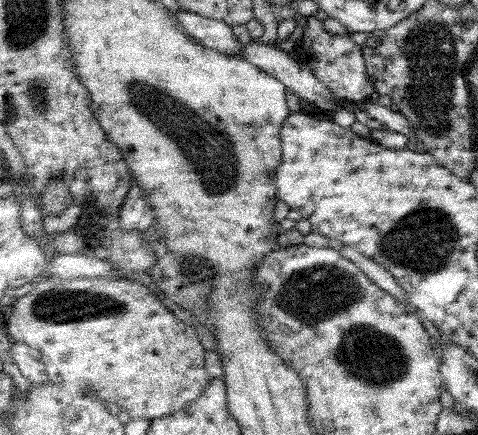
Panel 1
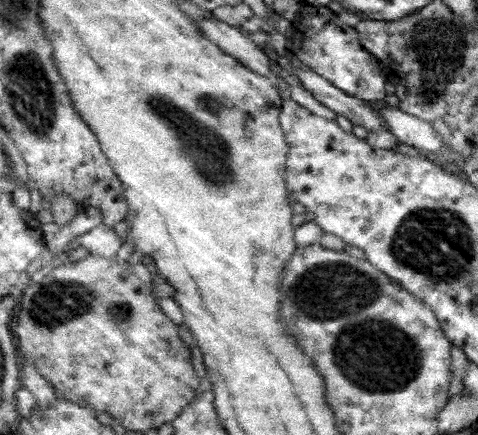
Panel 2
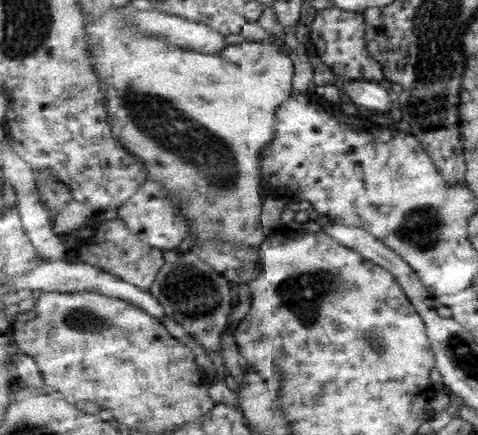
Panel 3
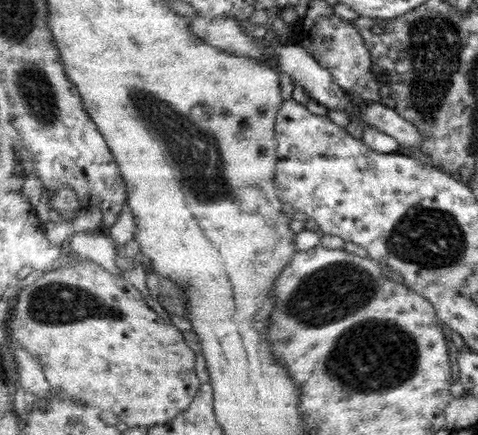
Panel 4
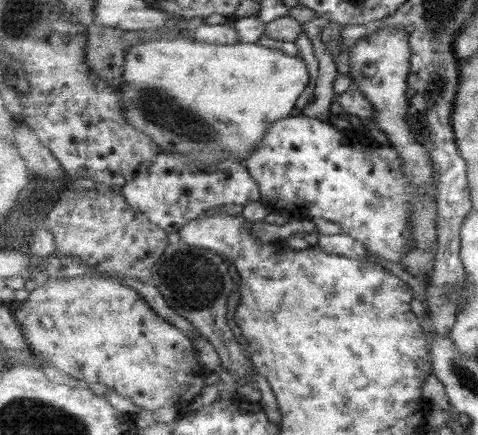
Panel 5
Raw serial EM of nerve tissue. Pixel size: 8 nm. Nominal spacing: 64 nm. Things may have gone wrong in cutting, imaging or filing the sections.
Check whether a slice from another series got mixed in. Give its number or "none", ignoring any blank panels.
none

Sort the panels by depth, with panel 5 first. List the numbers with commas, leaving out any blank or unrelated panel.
5, 3, 1, 4, 2

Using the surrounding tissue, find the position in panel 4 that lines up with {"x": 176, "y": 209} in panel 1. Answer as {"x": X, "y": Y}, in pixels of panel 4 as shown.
{"x": 166, "y": 219}

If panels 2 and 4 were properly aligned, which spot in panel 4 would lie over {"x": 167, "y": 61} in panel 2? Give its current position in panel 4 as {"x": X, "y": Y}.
{"x": 167, "y": 69}

